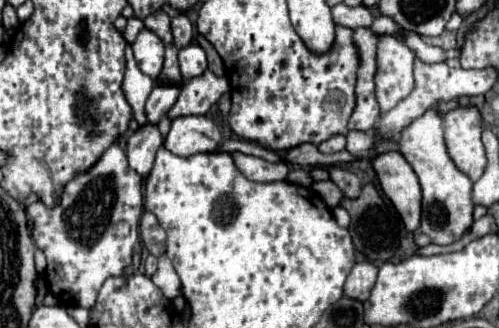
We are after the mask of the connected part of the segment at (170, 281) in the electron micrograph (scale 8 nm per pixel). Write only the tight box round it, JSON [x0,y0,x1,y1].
[152,254,180,300]

